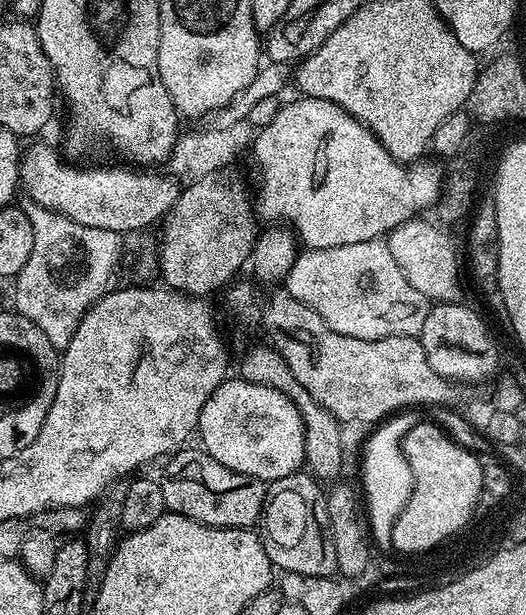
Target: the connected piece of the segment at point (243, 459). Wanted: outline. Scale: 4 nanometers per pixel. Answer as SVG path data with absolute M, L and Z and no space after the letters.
M225 379L202 406L199 436L203 451L222 466L265 482L286 478L305 467L302 418L294 402L278 390L270 390L270 386Z

